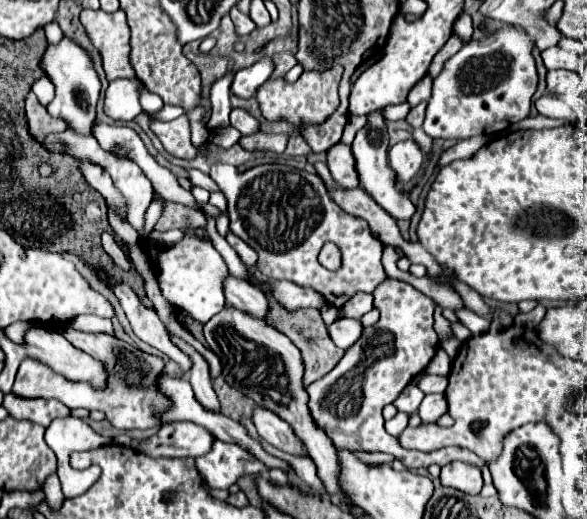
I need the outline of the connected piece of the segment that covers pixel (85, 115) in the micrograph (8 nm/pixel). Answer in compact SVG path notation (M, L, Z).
M62 38L58 46L48 46L42 58L44 72L52 78L56 86L56 98L48 106L48 114L52 118L62 118L68 128L76 134L90 134L96 124L96 104L99 99L101 82L92 68L90 56L70 38Z

